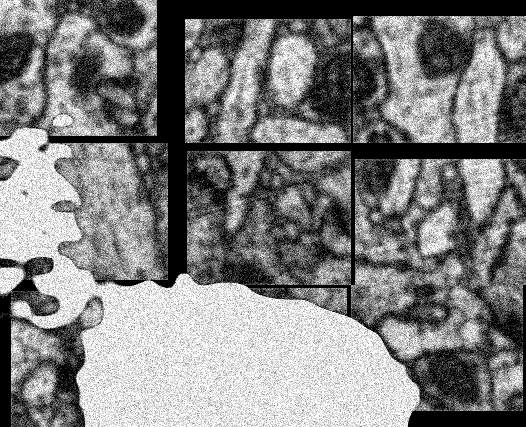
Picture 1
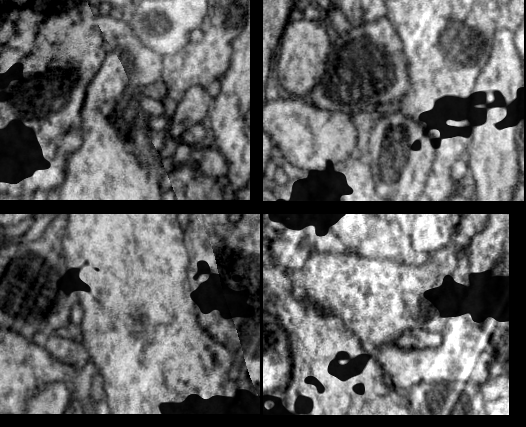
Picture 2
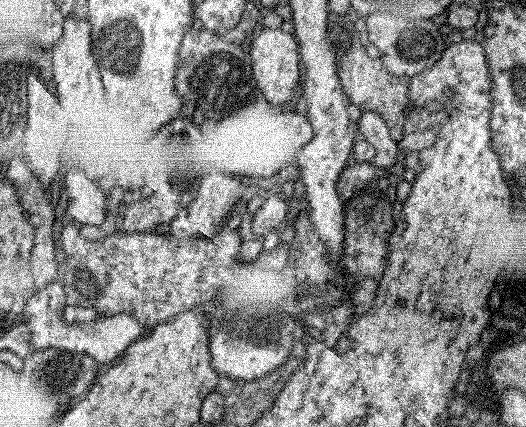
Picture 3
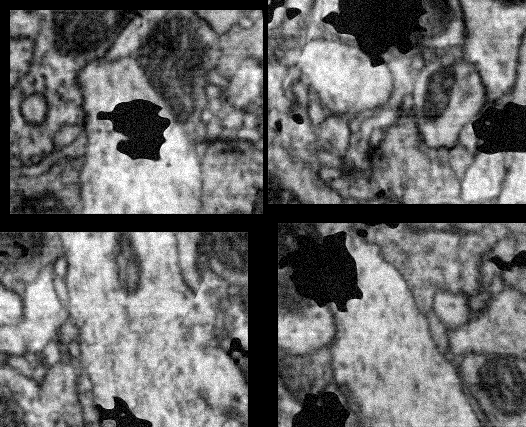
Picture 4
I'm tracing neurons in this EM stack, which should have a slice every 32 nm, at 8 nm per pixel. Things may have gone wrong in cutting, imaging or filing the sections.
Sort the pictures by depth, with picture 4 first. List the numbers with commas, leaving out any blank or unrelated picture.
4, 2, 1, 3

